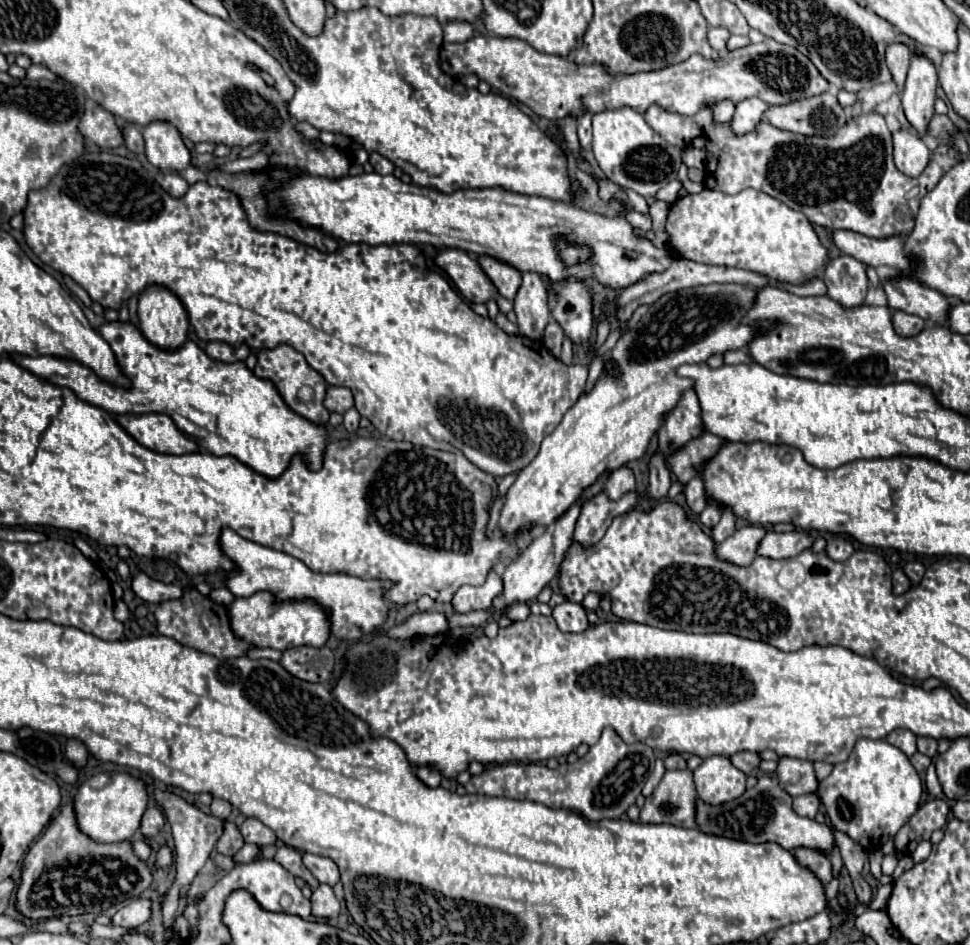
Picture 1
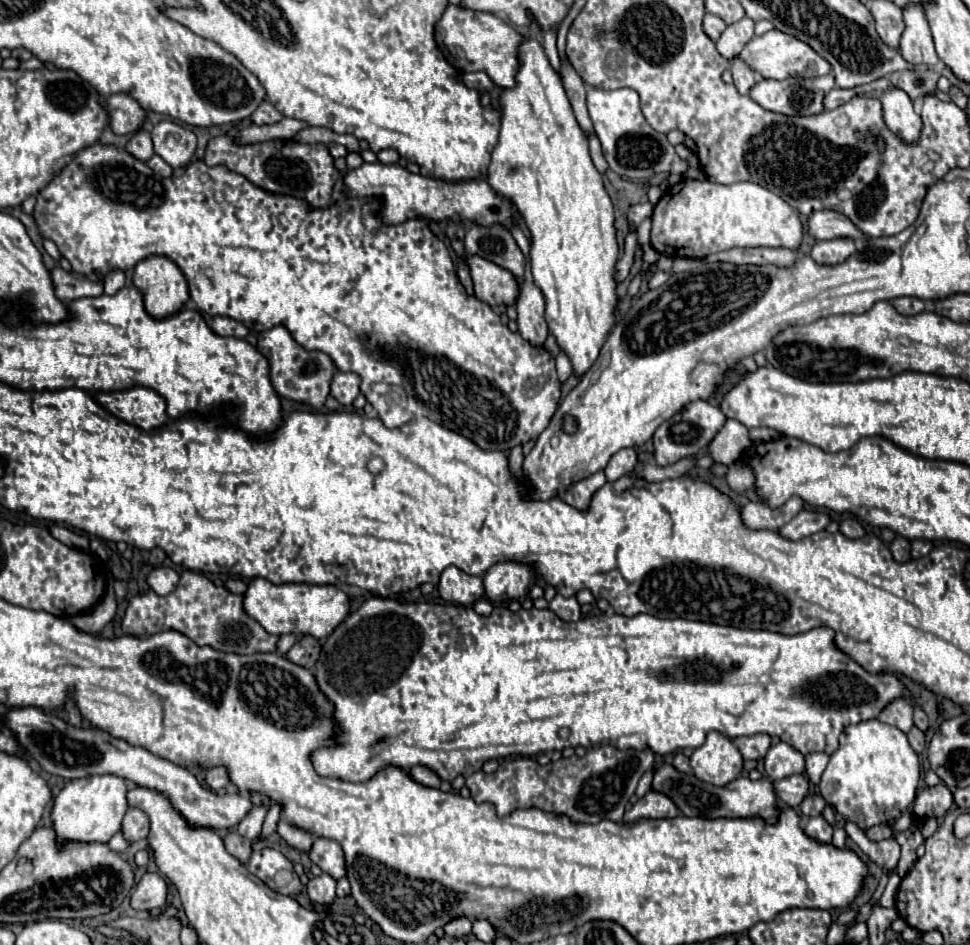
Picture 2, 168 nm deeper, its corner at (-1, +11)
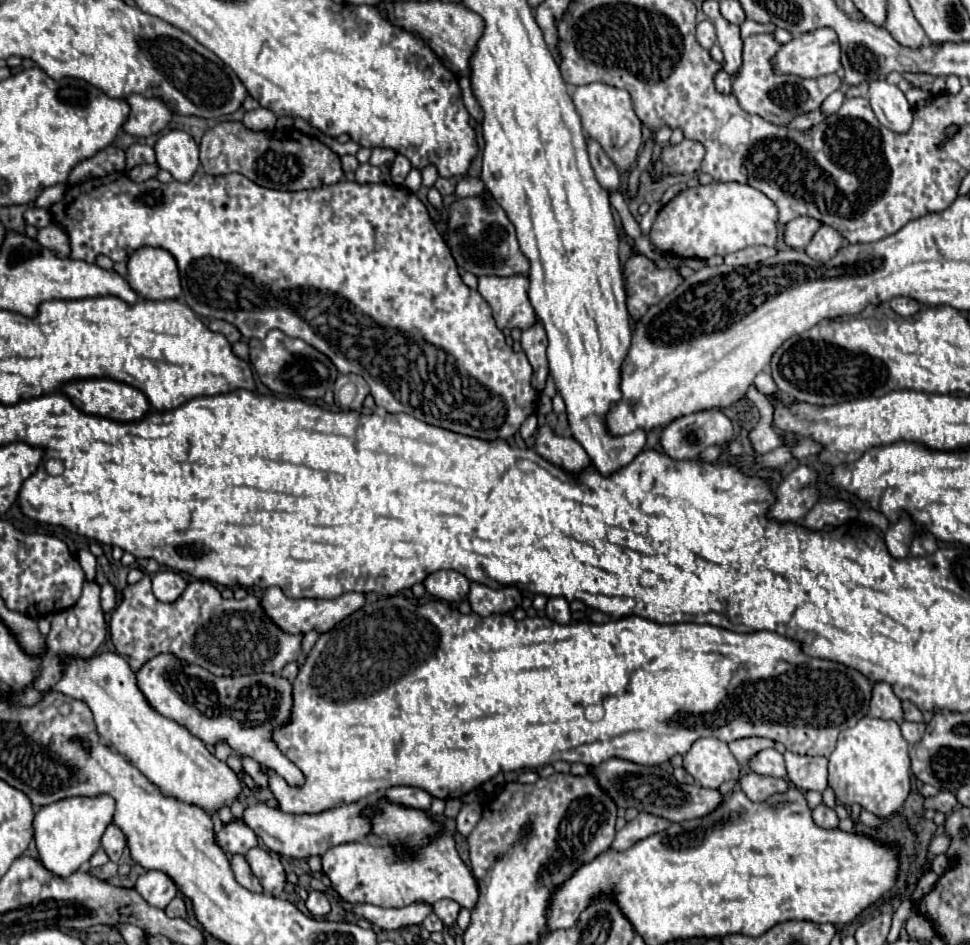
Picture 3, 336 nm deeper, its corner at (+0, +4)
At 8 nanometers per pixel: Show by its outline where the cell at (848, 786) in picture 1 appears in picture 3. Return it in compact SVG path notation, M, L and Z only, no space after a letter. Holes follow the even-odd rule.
M866 715L854 727L840 731L838 745L828 757L828 783L838 803L846 807L858 803L876 817L888 817L898 811L910 793L908 743L900 733L900 725L892 719Z

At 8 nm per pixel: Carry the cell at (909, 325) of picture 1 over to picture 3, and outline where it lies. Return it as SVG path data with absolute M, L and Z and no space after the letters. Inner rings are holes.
M896 297L896 299L892 299L888 305L890 305L898 315L902 315L902 317L910 317L910 315L914 315L914 313L920 311L920 303L914 301L914 299L908 299L908 297Z

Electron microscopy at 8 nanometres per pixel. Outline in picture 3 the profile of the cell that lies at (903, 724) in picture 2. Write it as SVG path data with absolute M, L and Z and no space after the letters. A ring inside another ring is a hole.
M878 681L872 687L870 715L880 717L880 719L894 719L896 723L902 723L900 699L894 695L892 687L888 683L884 683L884 681Z

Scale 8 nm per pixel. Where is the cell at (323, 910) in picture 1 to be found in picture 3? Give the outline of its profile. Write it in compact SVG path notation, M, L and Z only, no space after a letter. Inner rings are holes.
M310 891L306 899L306 907L314 917L324 917L330 913L330 899L322 891Z

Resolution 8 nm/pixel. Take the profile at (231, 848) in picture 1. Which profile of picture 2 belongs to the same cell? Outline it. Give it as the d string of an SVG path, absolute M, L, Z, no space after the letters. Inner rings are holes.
M227 832L223 836L223 842L225 842L225 848L229 854L233 854L235 858L239 858L243 864L247 864L249 860L249 854L251 854L251 840L239 836L237 832Z

